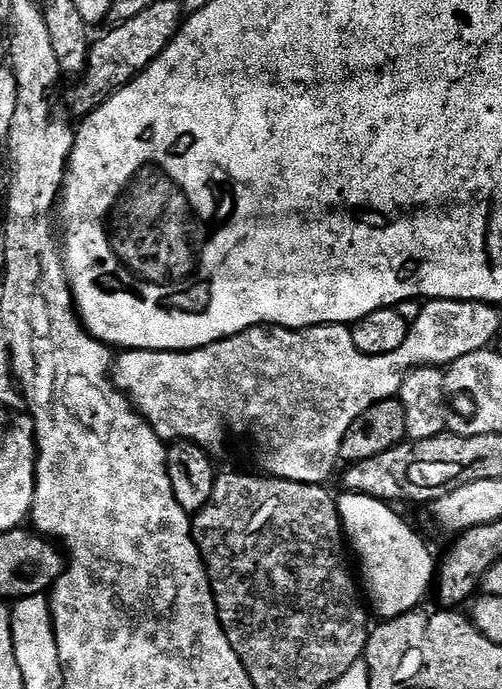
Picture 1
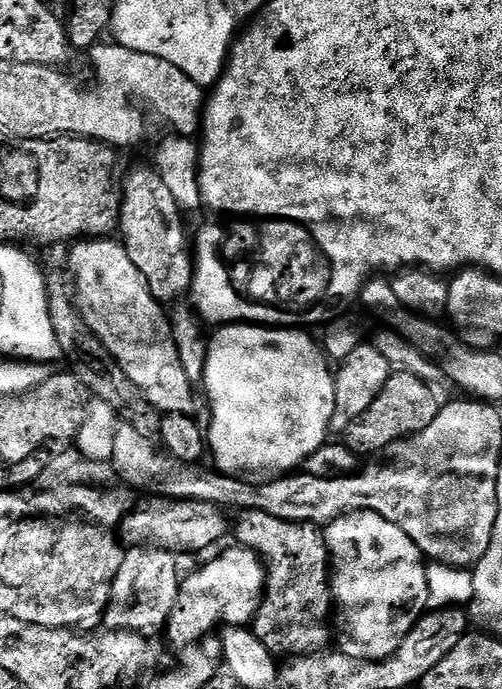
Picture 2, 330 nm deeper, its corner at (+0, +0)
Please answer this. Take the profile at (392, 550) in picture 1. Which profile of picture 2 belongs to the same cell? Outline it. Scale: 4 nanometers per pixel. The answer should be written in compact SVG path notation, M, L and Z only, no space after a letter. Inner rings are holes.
M355 512L335 520L323 529L324 541L330 557L330 583L335 607L352 608L348 612L348 625L339 647L348 656L358 660L385 660L398 650L401 638L429 611L428 570L426 558L414 542L394 522L386 522L373 512Z

